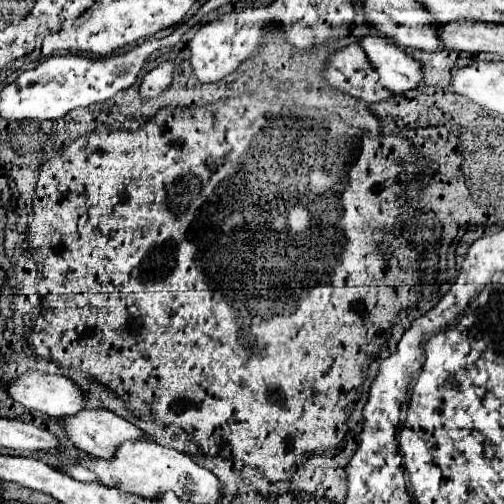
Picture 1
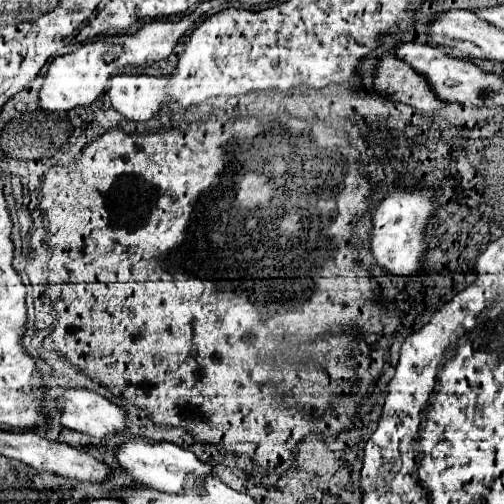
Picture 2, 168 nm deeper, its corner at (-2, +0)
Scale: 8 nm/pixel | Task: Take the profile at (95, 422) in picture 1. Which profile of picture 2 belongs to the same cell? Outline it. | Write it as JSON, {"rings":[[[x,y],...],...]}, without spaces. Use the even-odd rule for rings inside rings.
{"rings":[[[132,439],[126,445],[118,447],[116,459],[118,459],[120,467],[124,467],[136,481],[140,481],[152,489],[164,491],[164,493],[184,493],[188,475],[194,475],[196,479],[214,475],[212,465],[200,461],[192,451],[172,445],[172,443],[154,443],[148,439]]]}

